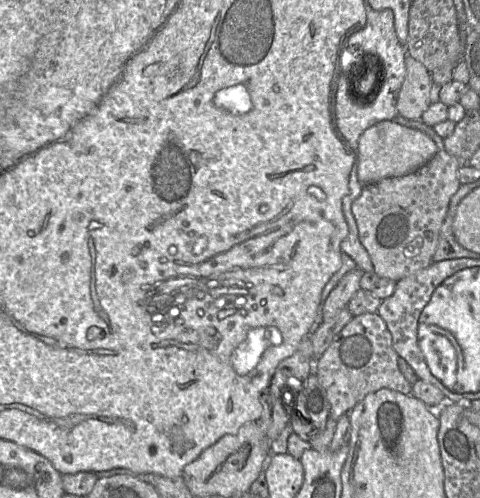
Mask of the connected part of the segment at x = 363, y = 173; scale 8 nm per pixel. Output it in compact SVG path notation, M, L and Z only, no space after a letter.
M395 120L380 121L359 137L356 149L358 180L364 187L385 178L410 174L429 162L437 152L435 142L424 132L402 126Z

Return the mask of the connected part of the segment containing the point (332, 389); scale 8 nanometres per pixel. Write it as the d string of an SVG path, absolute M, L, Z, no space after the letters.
M377 312L353 317L314 362L313 372L325 389L330 403L330 417L337 421L342 415L349 414L368 394L380 389L387 388L410 395L412 385L401 373L398 358L392 335Z

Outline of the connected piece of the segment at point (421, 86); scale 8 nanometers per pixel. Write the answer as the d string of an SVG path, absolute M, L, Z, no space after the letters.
M410 55L405 57L406 76L397 98L397 112L410 120L420 120L431 105L430 90L433 84L426 67Z

